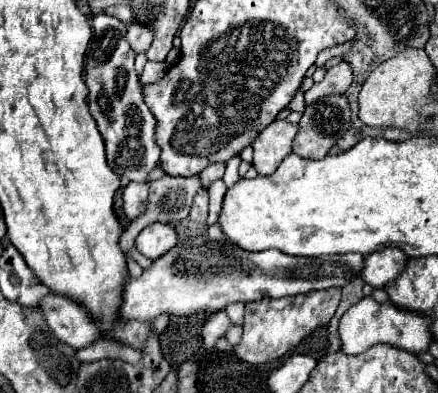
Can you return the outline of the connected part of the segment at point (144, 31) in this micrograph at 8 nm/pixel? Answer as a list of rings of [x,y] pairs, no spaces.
[[[131,24],[129,30],[127,30],[127,42],[129,42],[129,46],[133,48],[135,54],[147,52],[149,46],[151,46],[151,38],[153,38],[151,28],[145,28],[141,24]]]

